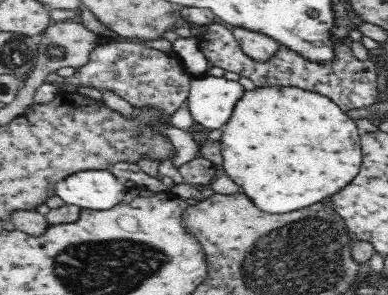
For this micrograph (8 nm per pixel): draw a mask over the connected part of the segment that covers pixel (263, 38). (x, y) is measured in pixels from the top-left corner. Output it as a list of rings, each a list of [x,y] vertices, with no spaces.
[[[234,25],[232,29],[234,29],[234,37],[238,39],[242,51],[254,59],[270,57],[280,45],[280,41],[276,41],[274,37],[258,31],[258,29],[244,27],[244,25]]]

